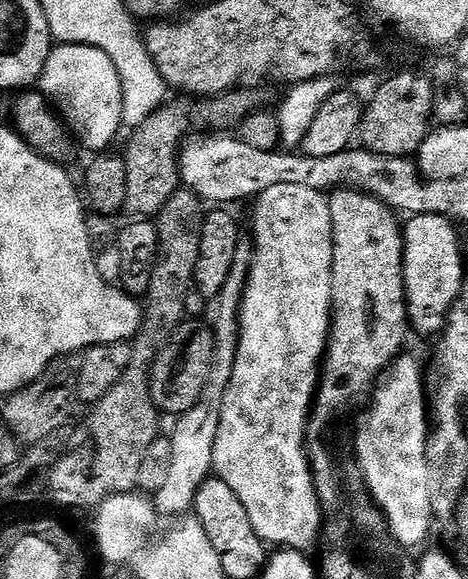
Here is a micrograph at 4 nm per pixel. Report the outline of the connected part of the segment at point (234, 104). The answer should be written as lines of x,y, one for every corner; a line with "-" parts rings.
232,90
223,92
219,98
203,98
198,101
199,104
194,108
191,104
174,104
168,103
153,113
149,118
145,118
145,122
141,122
141,126
137,126
131,133
131,137
127,140
127,152
122,153
125,162
125,212
131,215
131,218
155,218
158,217
159,211
165,206
165,202
169,202
169,198
173,198
173,194
180,191
181,177
179,174
179,154
181,145
184,143
187,131
191,128
195,116
203,124
212,124
212,129
225,130
227,126
234,127
248,117
256,107
254,98
245,93
245,90

